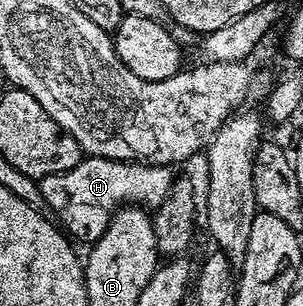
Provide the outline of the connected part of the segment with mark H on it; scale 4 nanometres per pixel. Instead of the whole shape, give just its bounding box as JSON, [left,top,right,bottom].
[38,155,174,245]

